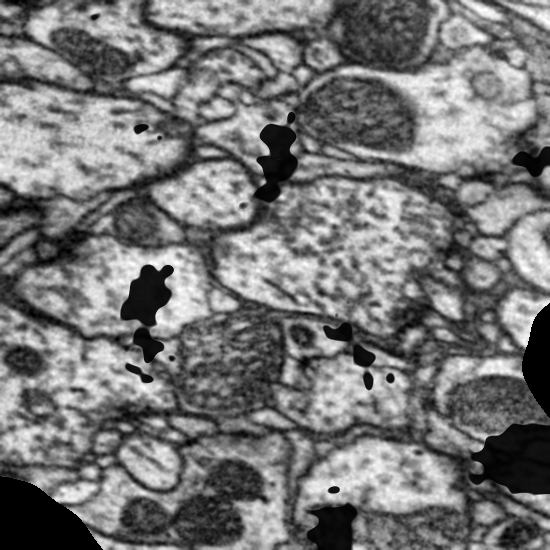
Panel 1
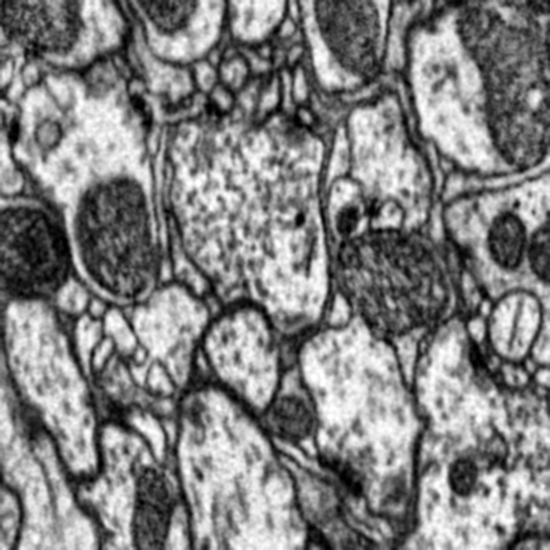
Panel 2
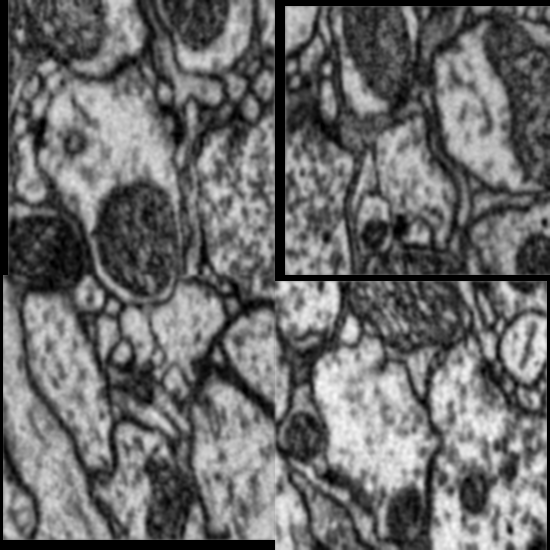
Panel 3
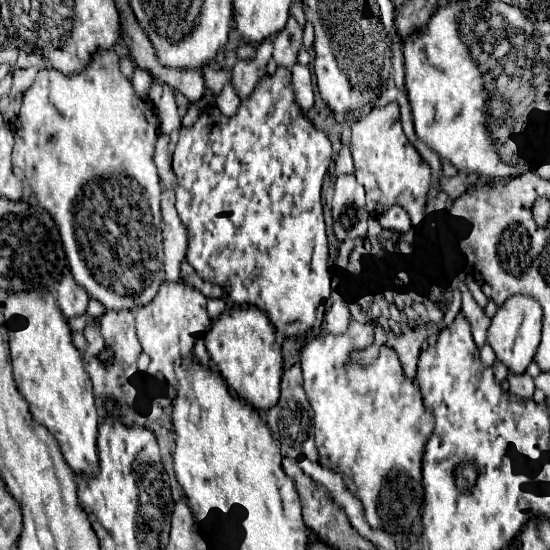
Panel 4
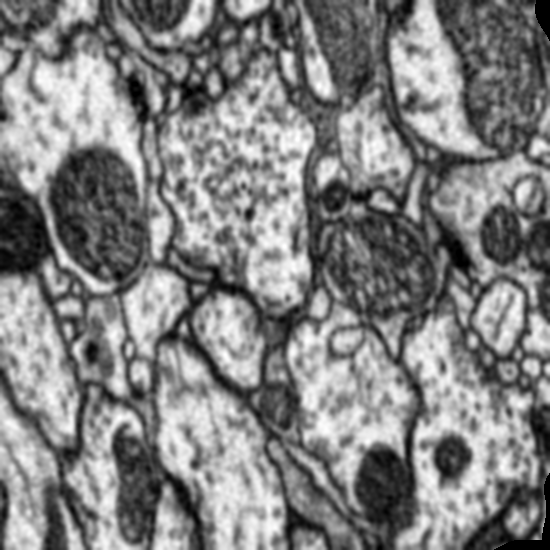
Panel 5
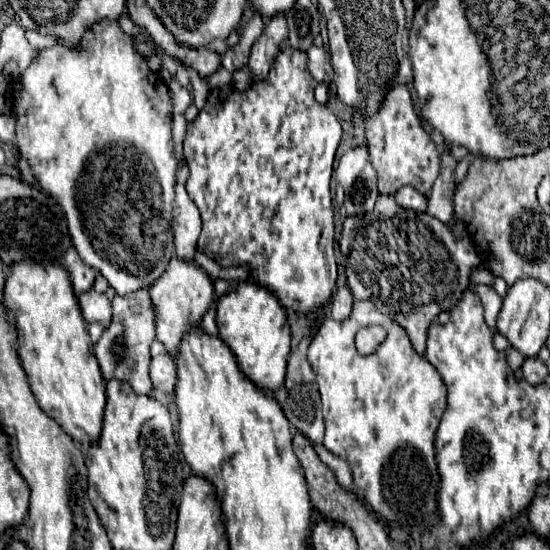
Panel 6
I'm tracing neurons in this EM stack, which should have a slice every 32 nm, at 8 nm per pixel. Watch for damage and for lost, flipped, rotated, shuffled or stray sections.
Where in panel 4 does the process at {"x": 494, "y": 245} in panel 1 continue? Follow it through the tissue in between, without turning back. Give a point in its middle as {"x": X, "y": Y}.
{"x": 216, "y": 81}

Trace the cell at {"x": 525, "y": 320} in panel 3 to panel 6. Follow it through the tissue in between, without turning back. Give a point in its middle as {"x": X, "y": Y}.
{"x": 527, "y": 314}

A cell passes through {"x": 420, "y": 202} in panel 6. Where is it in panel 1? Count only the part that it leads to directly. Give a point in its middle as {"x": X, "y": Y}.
{"x": 291, "y": 375}

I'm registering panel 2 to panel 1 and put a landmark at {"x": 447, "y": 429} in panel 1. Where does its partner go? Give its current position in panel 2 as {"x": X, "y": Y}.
{"x": 385, "y": 53}

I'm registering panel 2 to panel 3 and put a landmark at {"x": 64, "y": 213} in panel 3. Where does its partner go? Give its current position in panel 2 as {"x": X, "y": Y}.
{"x": 40, "y": 206}

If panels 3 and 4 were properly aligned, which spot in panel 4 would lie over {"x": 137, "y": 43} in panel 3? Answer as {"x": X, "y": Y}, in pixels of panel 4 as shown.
{"x": 111, "y": 35}

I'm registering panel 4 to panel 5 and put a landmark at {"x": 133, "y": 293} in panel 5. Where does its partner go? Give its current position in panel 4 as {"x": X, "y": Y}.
{"x": 150, "y": 311}

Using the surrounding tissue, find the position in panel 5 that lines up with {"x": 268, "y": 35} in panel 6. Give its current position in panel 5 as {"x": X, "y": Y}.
{"x": 244, "y": 39}

